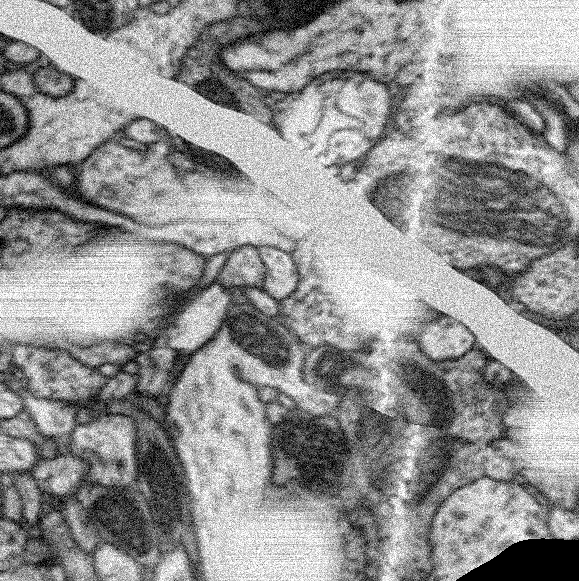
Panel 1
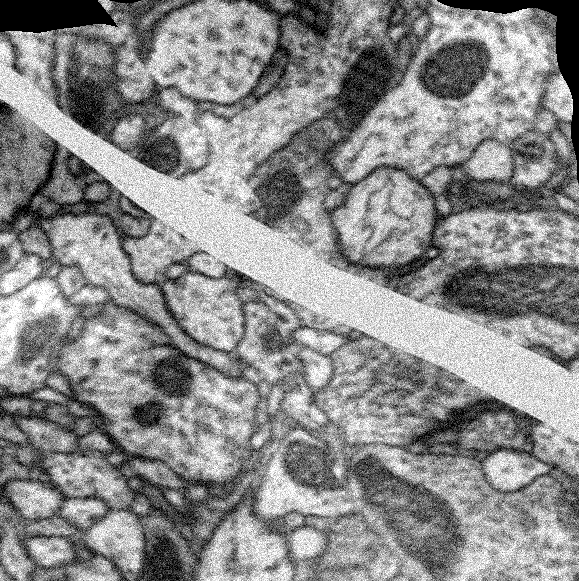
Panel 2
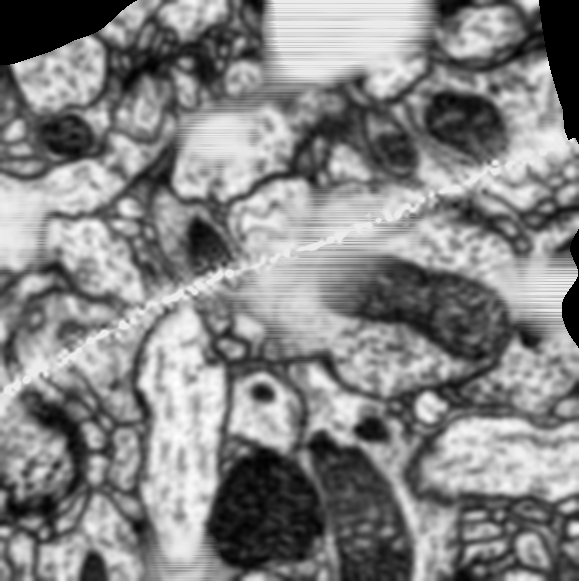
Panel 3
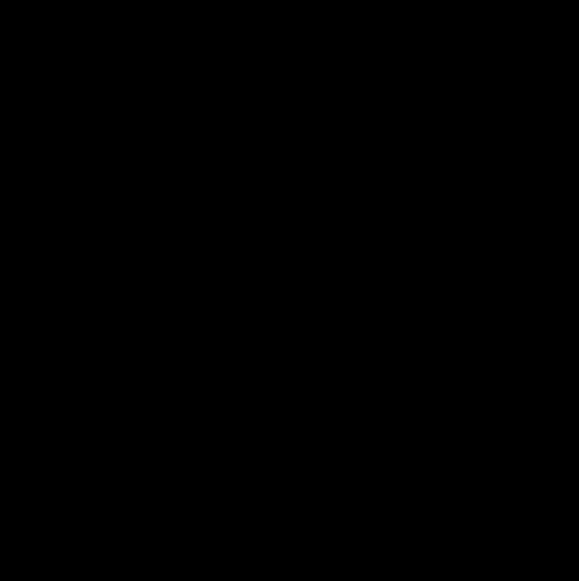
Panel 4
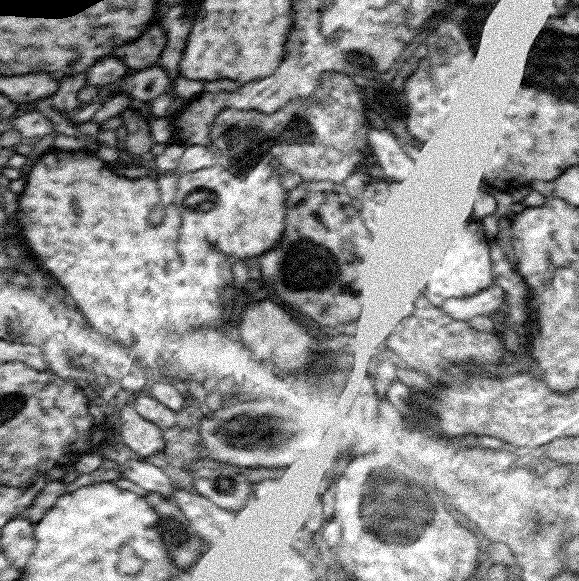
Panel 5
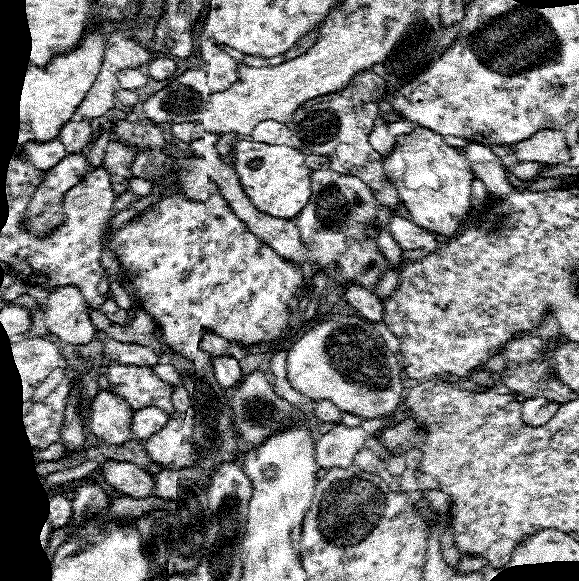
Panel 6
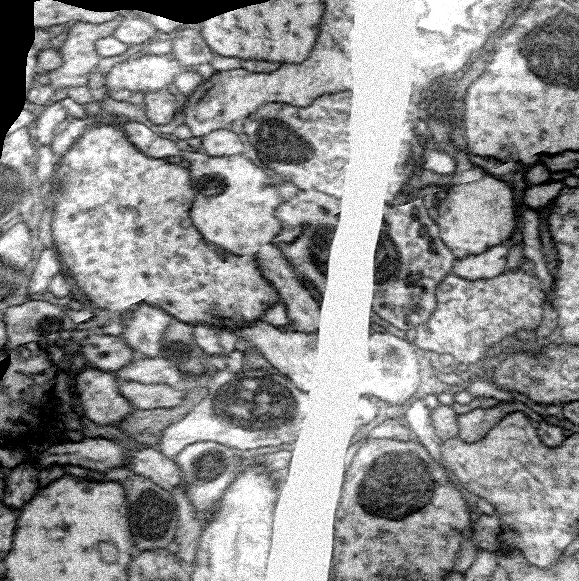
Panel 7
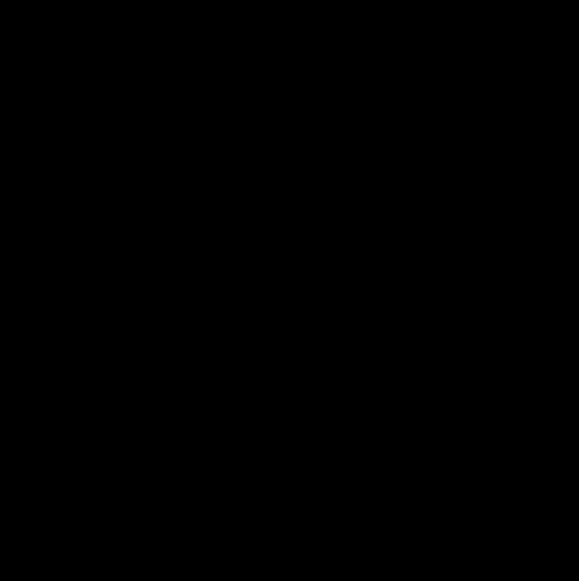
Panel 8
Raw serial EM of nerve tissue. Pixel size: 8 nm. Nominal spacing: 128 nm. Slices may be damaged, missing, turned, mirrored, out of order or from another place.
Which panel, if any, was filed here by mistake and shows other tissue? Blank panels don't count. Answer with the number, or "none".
none

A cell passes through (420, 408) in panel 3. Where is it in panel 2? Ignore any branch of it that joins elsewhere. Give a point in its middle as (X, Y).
(508, 470)

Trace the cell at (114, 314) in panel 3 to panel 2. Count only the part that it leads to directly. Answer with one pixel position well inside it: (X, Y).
(121, 365)

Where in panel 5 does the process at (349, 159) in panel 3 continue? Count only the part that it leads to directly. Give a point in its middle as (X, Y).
(577, 184)

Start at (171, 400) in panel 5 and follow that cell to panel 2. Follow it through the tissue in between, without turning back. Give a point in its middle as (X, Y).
(79, 513)

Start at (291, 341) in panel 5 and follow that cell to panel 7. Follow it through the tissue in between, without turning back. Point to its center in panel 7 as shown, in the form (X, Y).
(305, 316)

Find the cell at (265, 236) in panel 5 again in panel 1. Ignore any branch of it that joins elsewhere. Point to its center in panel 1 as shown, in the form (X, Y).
(143, 184)

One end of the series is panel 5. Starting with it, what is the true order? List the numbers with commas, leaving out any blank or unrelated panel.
5, 7, 6, 2, 1, 3

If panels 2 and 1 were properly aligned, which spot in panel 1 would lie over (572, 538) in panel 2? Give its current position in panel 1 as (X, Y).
(494, 406)

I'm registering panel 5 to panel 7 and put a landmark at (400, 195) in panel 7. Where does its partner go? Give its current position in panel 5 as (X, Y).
(349, 181)

